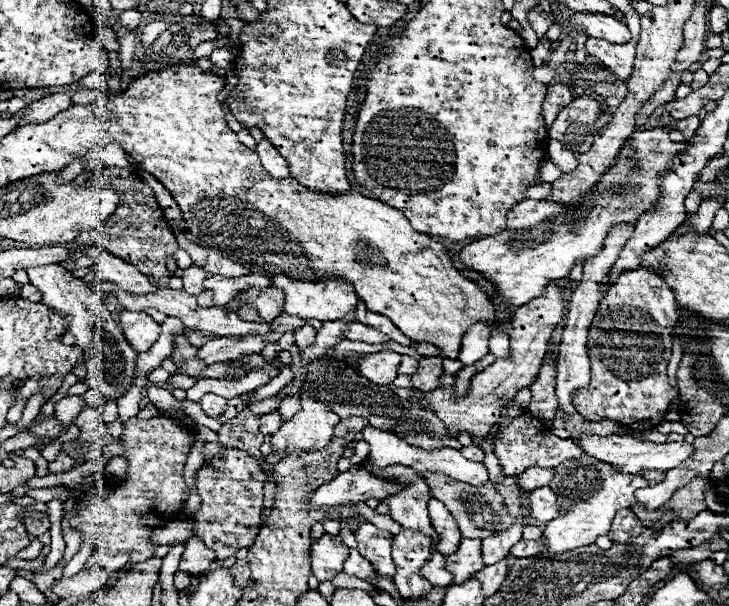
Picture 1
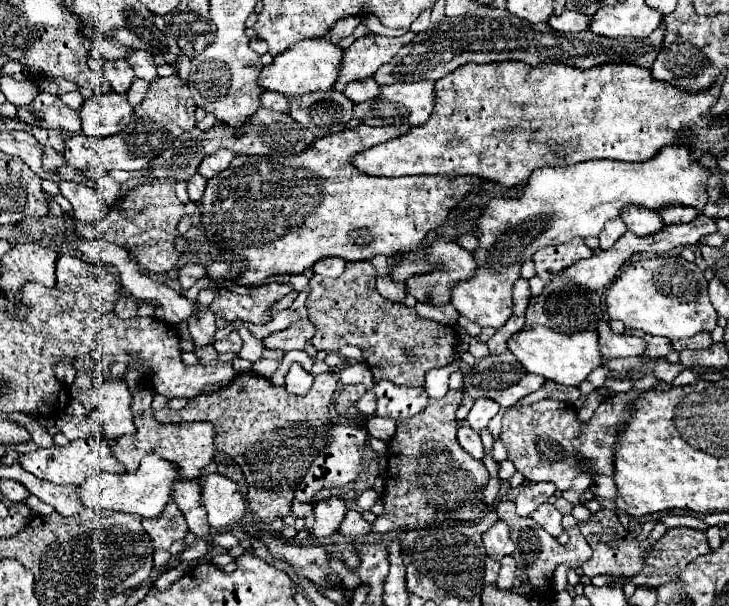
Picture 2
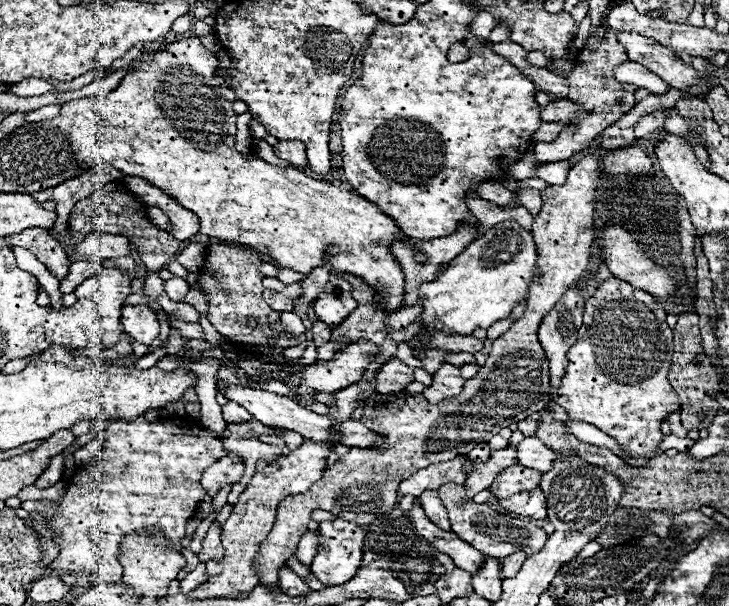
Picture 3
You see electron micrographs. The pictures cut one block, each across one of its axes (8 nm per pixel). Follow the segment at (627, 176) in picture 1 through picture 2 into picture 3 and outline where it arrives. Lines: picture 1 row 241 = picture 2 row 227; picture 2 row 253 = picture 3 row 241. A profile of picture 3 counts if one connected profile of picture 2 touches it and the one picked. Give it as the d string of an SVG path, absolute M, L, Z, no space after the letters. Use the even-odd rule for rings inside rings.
M504 220L490 228L482 238L470 242L468 248L450 262L448 270L438 276L438 280L424 282L420 286L420 300L424 304L422 322L426 324L422 334L428 334L432 328L444 330L448 334L472 334L474 328L490 328L494 322L508 318L514 306L524 302L528 296L530 282L536 276L536 256L538 248L532 232L524 230L516 220Z

